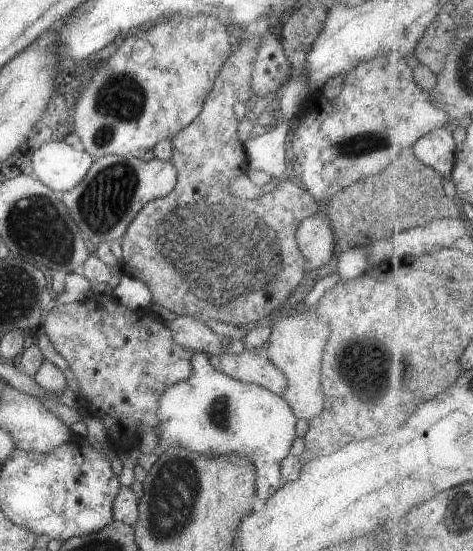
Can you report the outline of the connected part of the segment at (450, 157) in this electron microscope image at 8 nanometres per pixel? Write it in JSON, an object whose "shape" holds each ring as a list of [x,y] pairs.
{"shape":[[[441,127],[425,135],[415,146],[416,157],[437,171],[446,181],[453,181],[453,171],[457,161],[455,139],[452,127]]]}

